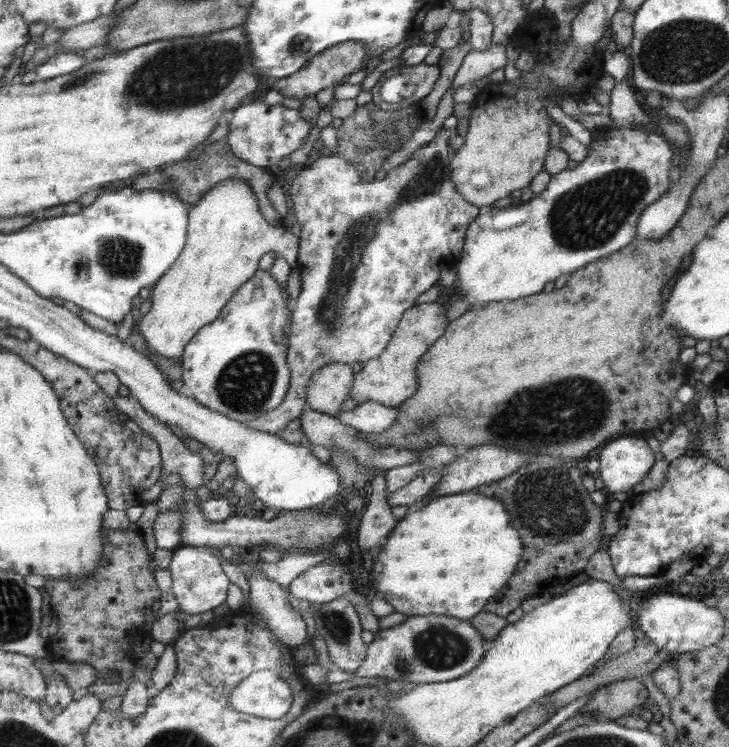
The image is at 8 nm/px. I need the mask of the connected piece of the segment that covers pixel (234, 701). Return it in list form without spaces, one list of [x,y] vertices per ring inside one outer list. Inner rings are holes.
[[[257,671],[236,684],[228,702],[233,711],[278,720],[292,705],[292,690],[275,672]]]

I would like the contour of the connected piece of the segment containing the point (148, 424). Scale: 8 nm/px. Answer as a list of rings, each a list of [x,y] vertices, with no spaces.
[[[118,394],[113,397],[113,402],[117,402],[118,409],[123,412],[123,414],[128,415],[132,421],[145,432],[151,439],[159,443],[159,458],[161,461],[161,472],[160,477],[157,479],[153,486],[143,490],[141,493],[141,505],[144,507],[149,504],[152,500],[156,500],[160,494],[160,487],[166,485],[165,480],[170,476],[170,474],[179,474],[182,484],[191,489],[195,489],[201,484],[202,473],[201,467],[203,467],[203,458],[196,450],[193,449],[192,445],[189,442],[179,440],[165,424],[157,421],[155,418],[149,416],[144,407],[137,402],[135,397],[128,395],[127,397],[120,397]]]

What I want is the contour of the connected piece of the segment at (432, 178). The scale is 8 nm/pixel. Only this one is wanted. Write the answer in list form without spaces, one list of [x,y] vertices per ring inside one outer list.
[[[440,128],[431,141],[411,153],[410,158],[401,165],[386,172],[386,175],[381,180],[373,179],[369,182],[361,180],[359,172],[353,168],[351,163],[333,155],[318,157],[307,168],[301,169],[295,175],[291,182],[291,187],[289,187],[289,198],[291,199],[291,204],[294,204],[293,212],[295,213],[295,220],[300,227],[297,264],[299,264],[298,271],[299,277],[301,277],[301,290],[297,298],[292,301],[291,326],[288,329],[288,347],[286,348],[286,362],[290,370],[288,392],[284,400],[281,401],[281,404],[277,405],[275,409],[262,414],[252,421],[245,421],[244,424],[246,426],[273,435],[281,434],[281,430],[285,429],[285,425],[289,424],[289,421],[293,421],[295,417],[299,417],[304,412],[304,409],[307,408],[309,380],[317,372],[317,369],[321,369],[321,366],[329,362],[339,362],[348,365],[354,362],[362,364],[365,361],[371,360],[371,358],[379,357],[381,352],[384,352],[388,347],[388,343],[392,339],[397,325],[400,324],[401,317],[404,316],[407,310],[411,309],[411,304],[415,302],[415,298],[437,282],[439,270],[443,270],[443,268],[454,269],[456,263],[460,261],[463,236],[466,236],[465,230],[468,230],[468,226],[471,225],[473,220],[479,217],[483,209],[472,206],[472,203],[463,200],[462,195],[456,190],[456,186],[452,182],[452,176],[449,176],[449,156],[447,156],[445,150],[447,150],[447,140],[451,136],[456,135],[457,131],[455,129]]]

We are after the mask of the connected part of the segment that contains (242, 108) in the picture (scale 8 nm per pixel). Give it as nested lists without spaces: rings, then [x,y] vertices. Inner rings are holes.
[[[253,101],[239,105],[231,111],[229,133],[225,141],[231,147],[232,154],[243,162],[274,171],[283,156],[289,156],[297,147],[305,143],[311,124],[301,118],[299,110],[279,105],[265,105],[263,102]]]

